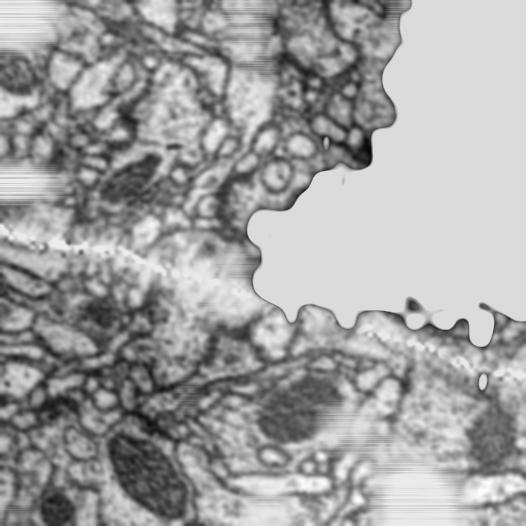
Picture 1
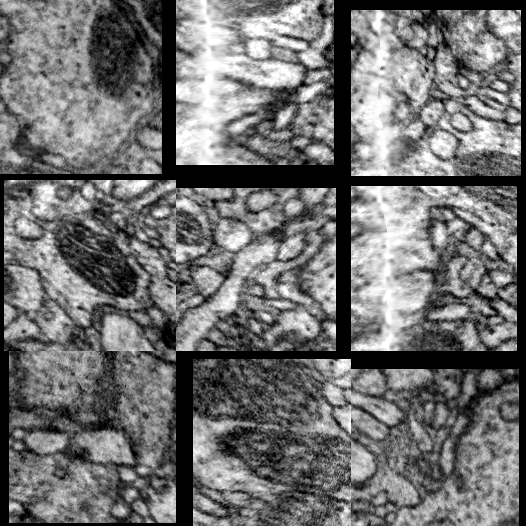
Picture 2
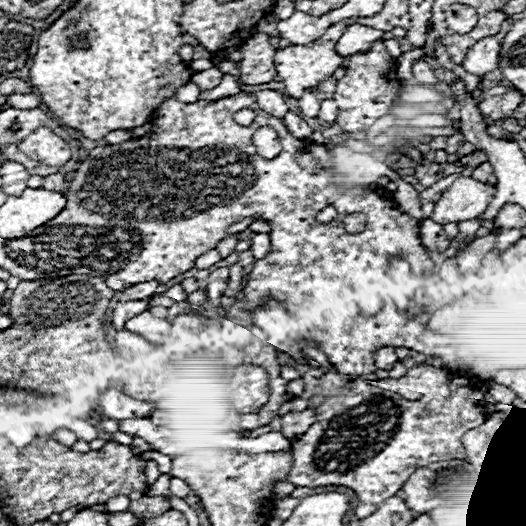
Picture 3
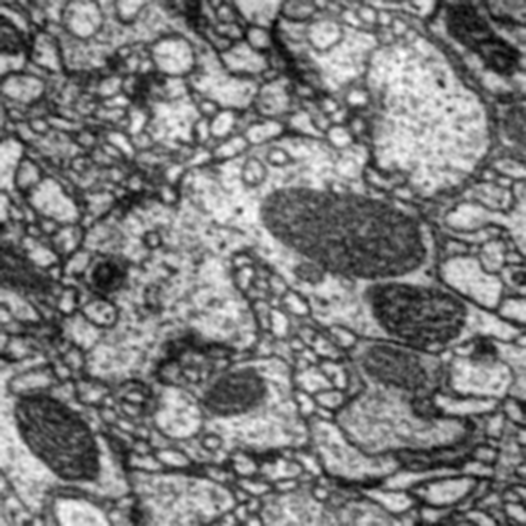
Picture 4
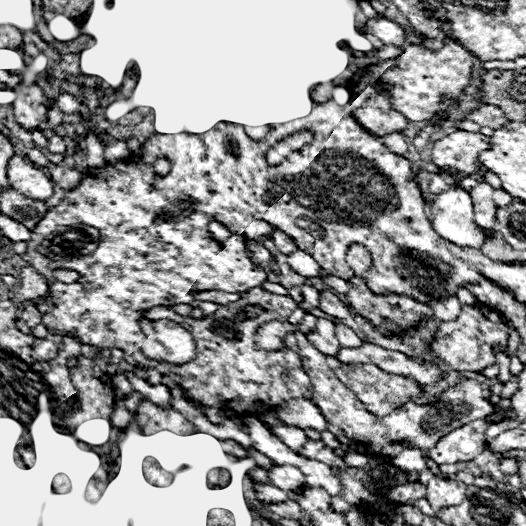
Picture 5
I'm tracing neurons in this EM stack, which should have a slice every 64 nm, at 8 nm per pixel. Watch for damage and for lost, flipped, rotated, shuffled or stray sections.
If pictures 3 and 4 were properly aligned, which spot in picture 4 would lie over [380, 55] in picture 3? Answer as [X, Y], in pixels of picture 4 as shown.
[156, 69]

